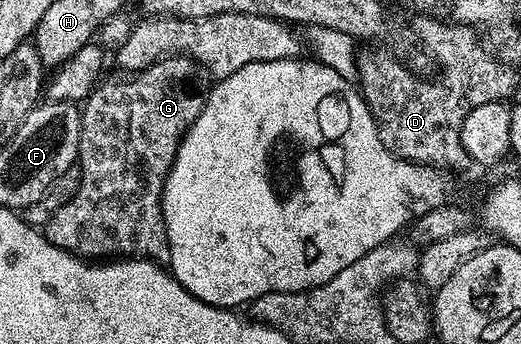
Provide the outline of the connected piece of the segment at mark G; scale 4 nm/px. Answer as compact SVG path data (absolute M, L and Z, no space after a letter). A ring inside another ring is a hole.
M168 56L130 76L100 81L81 106L79 185L47 221L47 239L88 260L116 256L170 263L169 232L163 215L165 180L187 129L201 116L209 75L194 58Z

